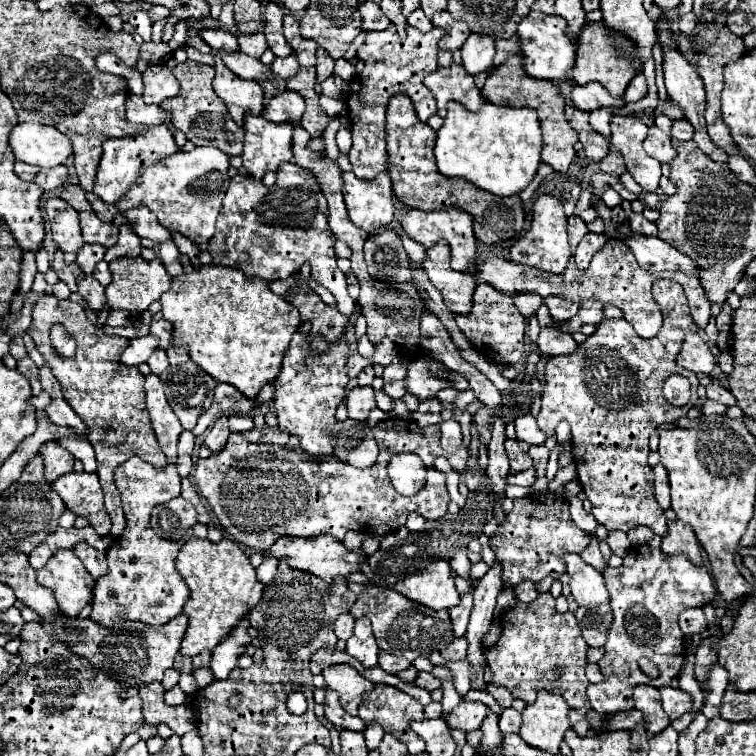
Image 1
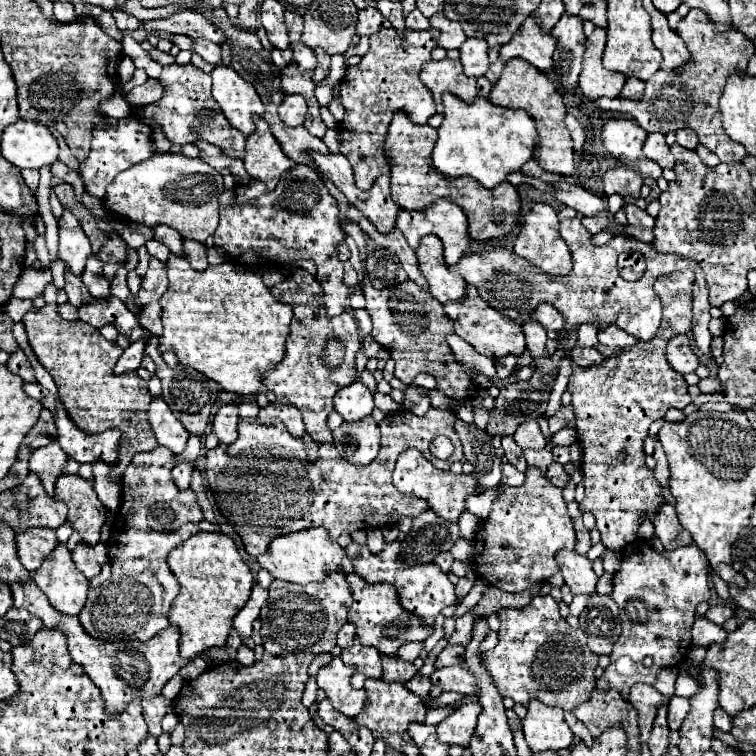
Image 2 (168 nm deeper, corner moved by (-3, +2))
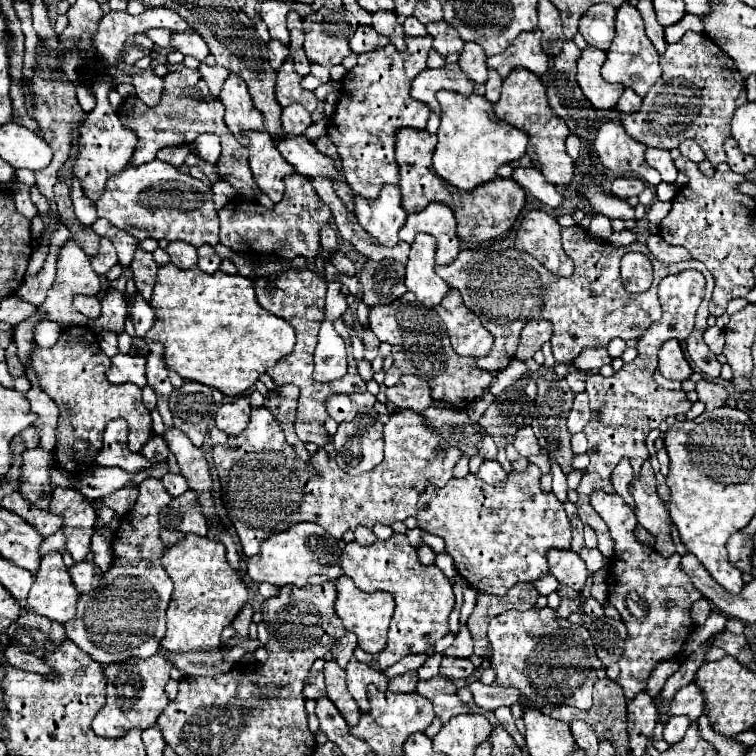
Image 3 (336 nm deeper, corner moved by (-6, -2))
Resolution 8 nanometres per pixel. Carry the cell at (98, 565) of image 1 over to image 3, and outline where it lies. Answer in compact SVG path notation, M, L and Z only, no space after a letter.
M87 561L75 563L73 567L69 567L69 575L79 593L93 591L95 587L99 587L99 583L103 579L103 571L95 563L87 563Z

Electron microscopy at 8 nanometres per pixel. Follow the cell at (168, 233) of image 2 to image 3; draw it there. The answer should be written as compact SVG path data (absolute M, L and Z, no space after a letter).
M171 241L167 245L167 253L171 255L173 265L177 265L179 269L191 269L197 265L197 249L191 247L189 243Z

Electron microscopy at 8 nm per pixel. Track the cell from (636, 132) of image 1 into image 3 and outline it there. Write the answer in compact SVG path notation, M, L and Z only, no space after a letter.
M613 121L603 123L595 137L595 151L607 169L619 175L631 173L635 177L641 177L649 185L659 185L661 175L647 165L645 149L647 147L643 143L627 135L621 123Z

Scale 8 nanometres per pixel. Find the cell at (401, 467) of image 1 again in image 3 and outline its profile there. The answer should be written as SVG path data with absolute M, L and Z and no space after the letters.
M529 465L523 473L511 471L505 485L489 485L477 479L473 473L467 477L451 477L447 487L427 485L419 495L419 513L417 525L429 533L439 535L449 555L455 561L455 569L465 581L481 593L507 595L507 591L519 581L537 581L549 573L547 551L549 549L569 549L571 547L571 525L563 509L563 503L549 491L541 489L541 469Z

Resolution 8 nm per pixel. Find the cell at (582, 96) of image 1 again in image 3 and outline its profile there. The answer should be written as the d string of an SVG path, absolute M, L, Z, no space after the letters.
M687 31L677 43L667 47L665 55L661 57L661 67L665 83L671 83L671 75L685 81L683 95L679 95L679 89L675 89L675 85L657 83L657 87L665 87L665 95L669 97L669 105L673 105L673 111L619 113L625 131L633 139L645 143L647 147L661 147L661 149L673 149L681 143L681 139L695 139L715 167L727 161L723 145L725 139L729 139L729 123L737 107L737 97L745 87L743 77L735 67L735 61L705 33Z

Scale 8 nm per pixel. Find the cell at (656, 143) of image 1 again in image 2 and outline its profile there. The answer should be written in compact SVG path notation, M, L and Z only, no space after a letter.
M650 133L644 143L644 155L652 161L656 161L662 169L674 169L676 161L672 159L670 147L664 141L664 135L660 133Z

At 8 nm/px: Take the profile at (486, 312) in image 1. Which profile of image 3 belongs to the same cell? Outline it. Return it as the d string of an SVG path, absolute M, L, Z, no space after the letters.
M451 289L443 303L439 303L435 309L447 327L455 353L469 357L489 355L493 347L493 335L483 327L481 319L469 307L465 307L457 289Z

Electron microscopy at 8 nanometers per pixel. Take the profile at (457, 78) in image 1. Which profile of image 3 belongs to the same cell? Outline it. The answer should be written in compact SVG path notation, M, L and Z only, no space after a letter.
M453 63L453 65L439 67L439 69L421 71L411 83L411 95L413 95L413 99L427 103L433 109L433 113L439 115L441 107L435 97L437 91L447 89L447 91L455 91L461 95L471 95L473 87L475 87L475 83L471 79L467 79L467 75L461 71L461 67L457 63Z

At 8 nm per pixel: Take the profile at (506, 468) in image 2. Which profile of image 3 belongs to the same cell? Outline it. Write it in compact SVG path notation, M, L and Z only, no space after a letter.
M483 461L481 467L479 467L479 471L477 471L477 477L483 479L485 483L499 485L499 483L507 483L509 473L497 461Z

